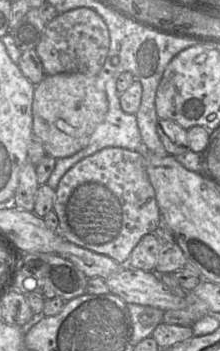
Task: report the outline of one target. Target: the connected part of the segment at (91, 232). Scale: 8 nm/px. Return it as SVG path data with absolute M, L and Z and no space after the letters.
M107 147L85 157L61 178L55 189L53 210L59 218L58 232L80 247L104 254L125 266L133 249L147 234L154 233L161 220L155 190L146 170L145 153L118 147Z

